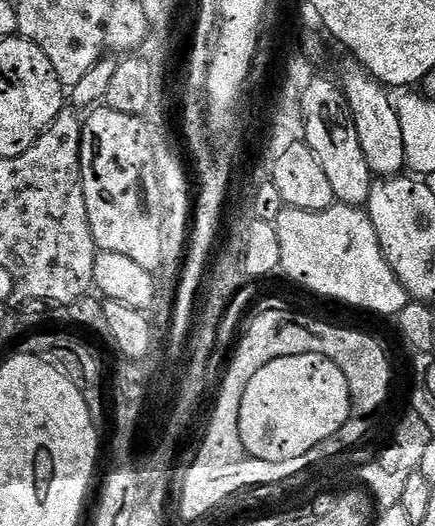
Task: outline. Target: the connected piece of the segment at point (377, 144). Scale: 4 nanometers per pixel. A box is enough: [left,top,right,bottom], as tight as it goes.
[339,62,405,178]

